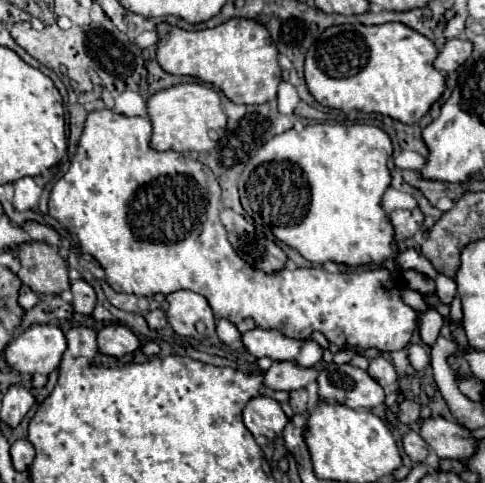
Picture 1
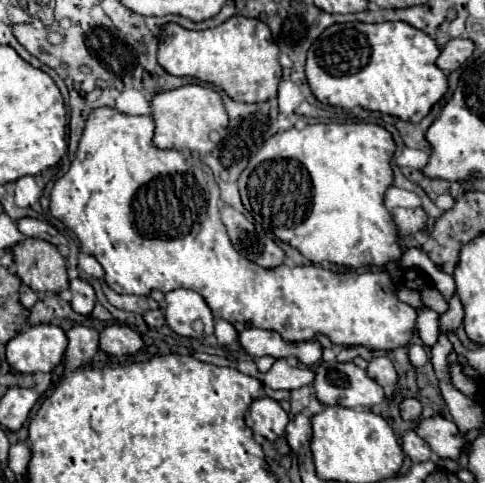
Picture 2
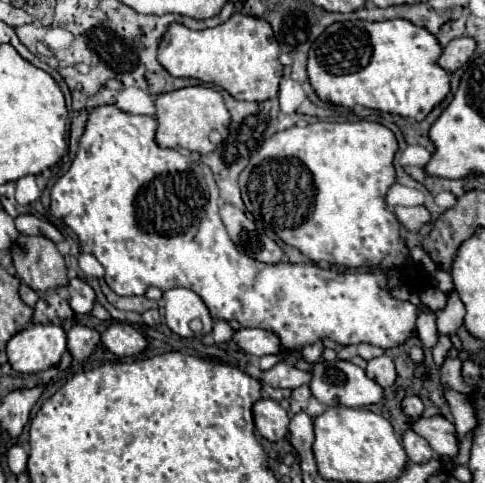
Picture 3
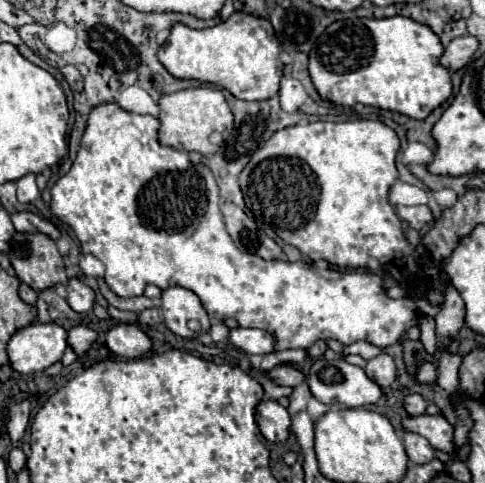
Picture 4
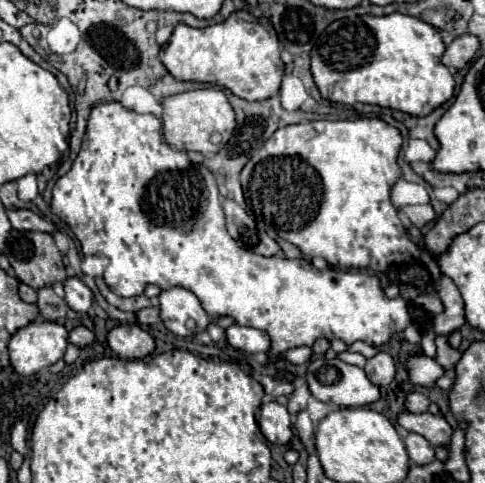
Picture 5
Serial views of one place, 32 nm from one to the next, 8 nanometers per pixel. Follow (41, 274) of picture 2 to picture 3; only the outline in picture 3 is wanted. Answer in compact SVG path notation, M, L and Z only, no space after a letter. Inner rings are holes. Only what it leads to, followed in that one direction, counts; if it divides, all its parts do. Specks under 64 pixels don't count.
M22 234L10 252L18 278L34 292L48 292L68 284L64 258L48 238Z

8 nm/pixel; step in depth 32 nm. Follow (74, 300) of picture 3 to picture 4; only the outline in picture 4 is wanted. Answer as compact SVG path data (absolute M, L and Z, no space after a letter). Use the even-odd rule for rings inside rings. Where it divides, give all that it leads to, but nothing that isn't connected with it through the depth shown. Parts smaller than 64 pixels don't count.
M72 278L72 280L68 280L66 290L68 290L68 304L74 312L84 314L84 312L92 310L94 290L88 284L84 284L80 278Z

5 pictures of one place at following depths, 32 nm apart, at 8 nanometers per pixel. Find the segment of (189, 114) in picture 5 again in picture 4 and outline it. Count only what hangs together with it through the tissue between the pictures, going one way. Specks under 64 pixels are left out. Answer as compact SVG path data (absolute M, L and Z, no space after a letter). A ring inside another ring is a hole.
M188 88L166 94L158 100L160 106L160 130L158 140L162 146L176 150L194 150L202 156L214 154L228 140L234 124L234 116L224 100L224 94L214 88Z

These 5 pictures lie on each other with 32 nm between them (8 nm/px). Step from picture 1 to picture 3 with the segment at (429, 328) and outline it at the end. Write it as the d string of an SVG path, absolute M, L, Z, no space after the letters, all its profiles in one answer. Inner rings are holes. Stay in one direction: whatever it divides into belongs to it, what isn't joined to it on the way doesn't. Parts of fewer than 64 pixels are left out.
M418 314L418 320L416 320L416 330L418 330L418 336L424 344L424 348L432 348L438 340L438 330L436 330L436 314Z

